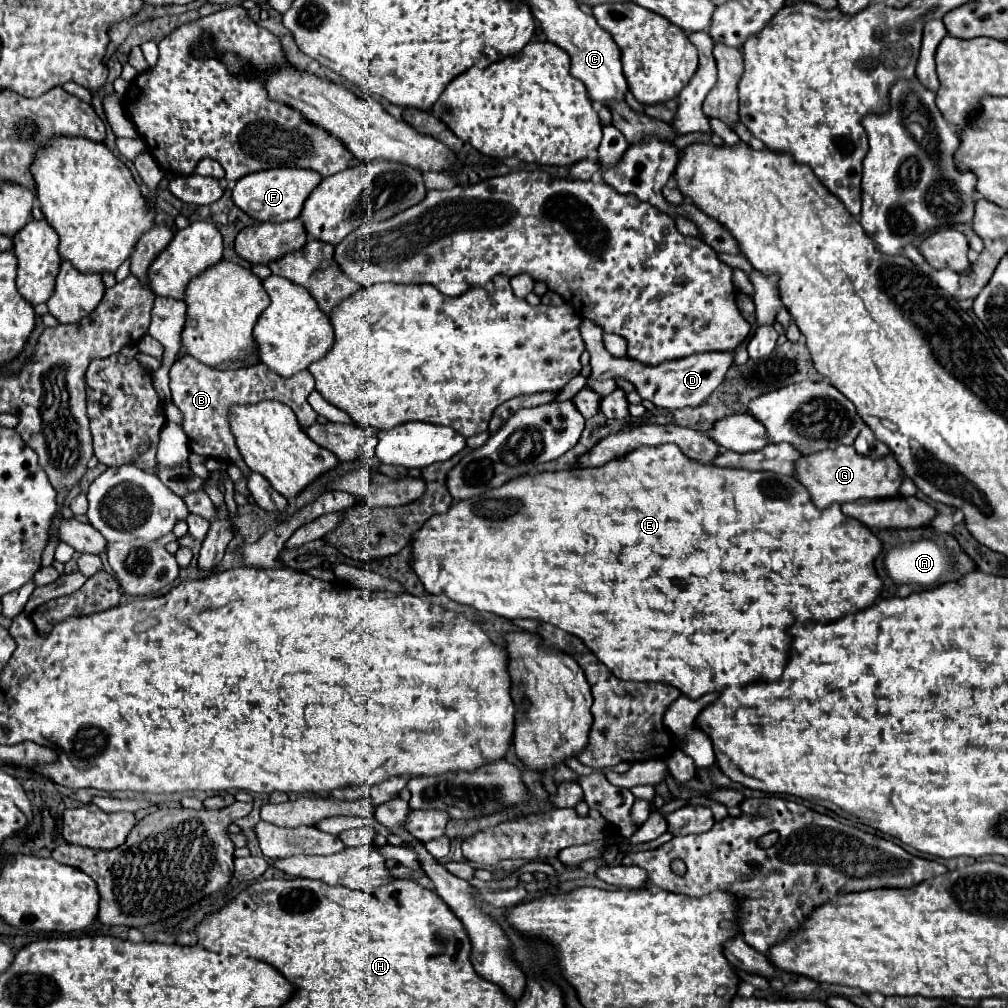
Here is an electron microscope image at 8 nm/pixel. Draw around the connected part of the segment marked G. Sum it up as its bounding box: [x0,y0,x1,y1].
[794,446,902,508]

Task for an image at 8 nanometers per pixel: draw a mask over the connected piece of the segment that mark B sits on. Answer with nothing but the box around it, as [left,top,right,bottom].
[170,356,316,464]

